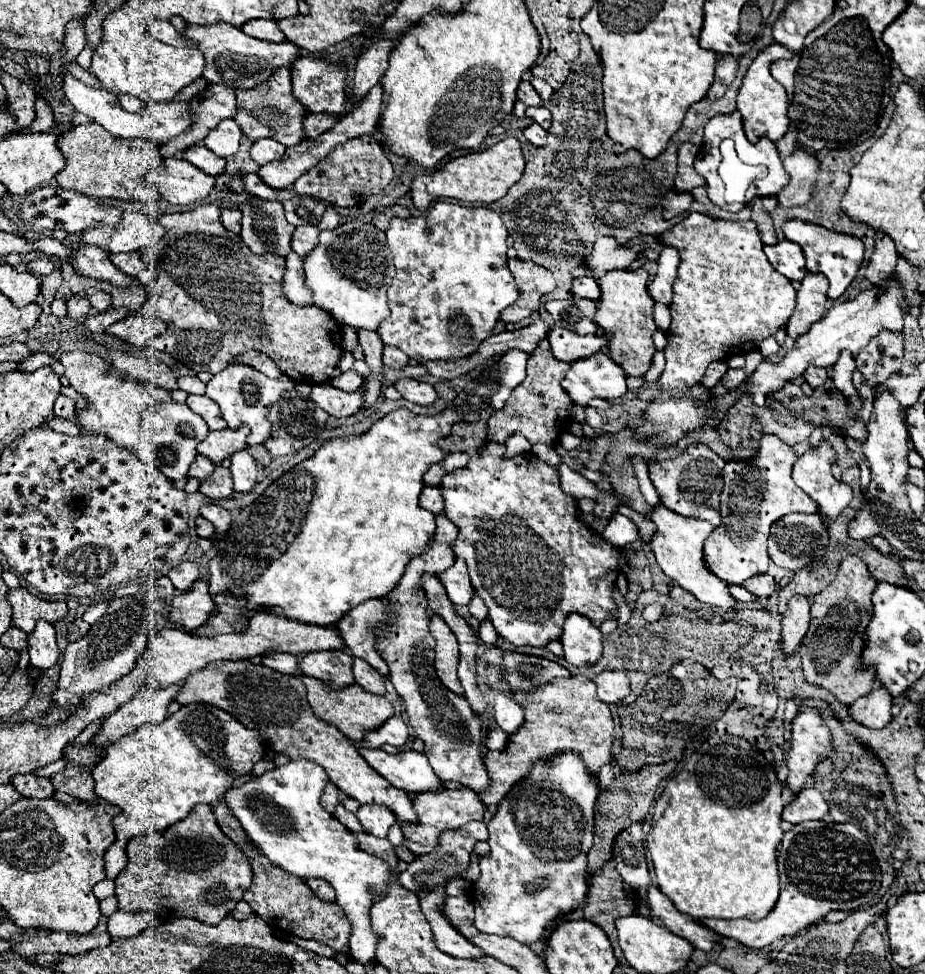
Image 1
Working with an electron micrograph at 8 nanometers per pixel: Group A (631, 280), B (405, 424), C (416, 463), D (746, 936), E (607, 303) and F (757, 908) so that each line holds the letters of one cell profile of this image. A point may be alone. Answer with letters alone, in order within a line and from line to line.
A E
B C
D
F

